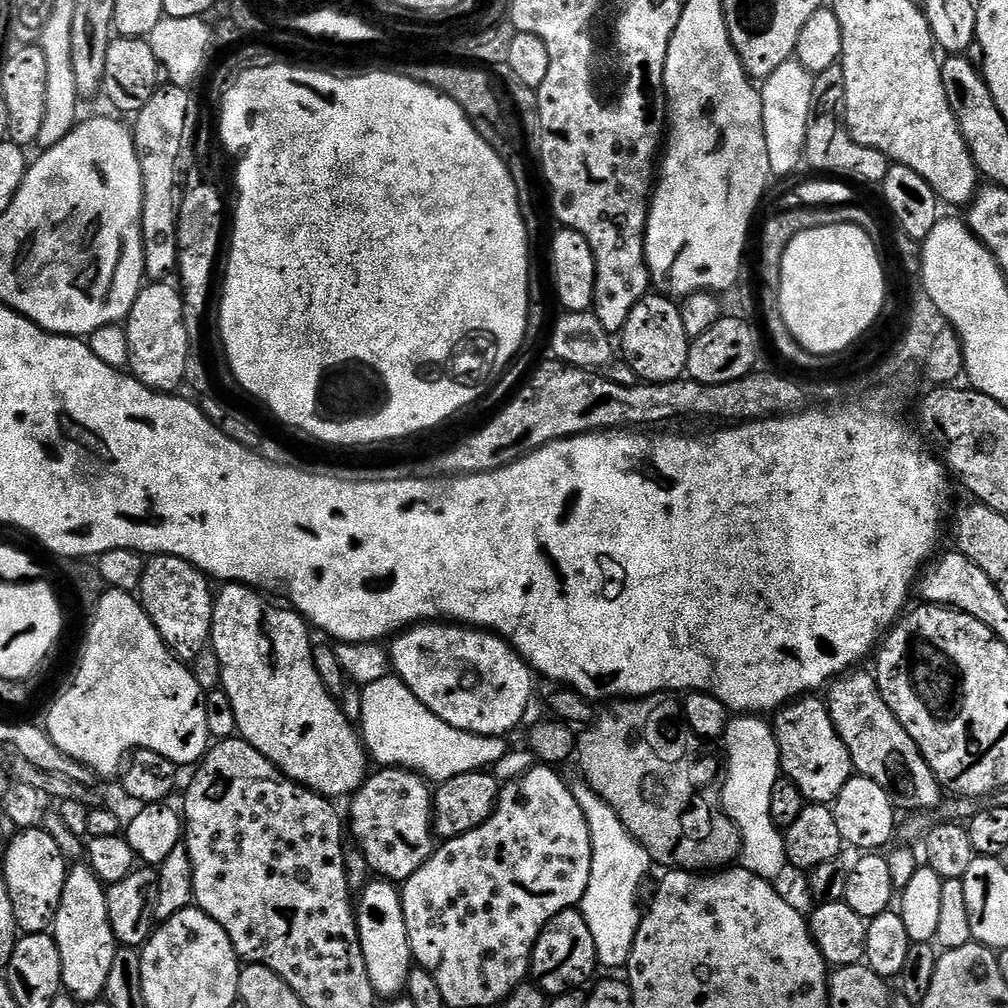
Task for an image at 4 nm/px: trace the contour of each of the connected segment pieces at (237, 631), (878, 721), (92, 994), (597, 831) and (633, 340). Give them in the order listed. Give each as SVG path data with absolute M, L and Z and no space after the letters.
M225 583L224 588L215 593L214 603L212 606L212 635L210 637L210 648L216 651L216 660L220 663L220 680L222 690L230 698L230 706L234 706L234 718L236 719L236 730L239 739L245 740L250 746L254 746L254 750L258 750L258 754L262 754L274 767L282 774L286 774L294 782L298 782L302 786L306 786L310 790L314 790L318 794L329 798L337 798L336 796L351 797L358 789L363 786L364 781L370 775L370 757L365 749L364 741L358 731L357 725L353 721L346 718L346 714L340 709L340 701L333 693L326 690L326 686L322 682L322 678L318 678L318 670L314 666L314 658L312 657L312 649L314 640L308 637L310 633L309 625L303 616L291 607L275 608L272 604L267 604L263 600L265 597L261 595L255 588L248 588L245 584Z
M849 670L837 676L826 688L827 706L842 742L846 742L846 750L850 750L853 769L878 782L897 810L905 808L908 814L928 814L931 808L939 809L946 792L940 787L934 770L930 770L914 738L910 738L902 722L898 722L894 710L886 706L875 675L871 671L856 671L860 670Z
M80 862L69 867L68 877L62 886L62 902L50 932L56 937L58 954L62 958L63 991L77 1002L99 1001L104 995L106 978L110 978L110 966L118 945L110 926L106 886L87 863Z
M573 783L571 789L588 823L592 861L590 882L578 910L586 918L586 926L590 926L590 934L594 937L597 965L601 969L623 969L630 958L642 915L642 908L636 905L640 883L647 878L648 871L653 871L654 865L648 851L638 843L634 834L630 834L630 830L626 830L626 826L622 826L622 818L610 810L608 803L589 784L579 783Z
M664 294L643 296L638 306L630 310L630 318L626 318L624 331L618 336L619 347L620 344L624 347L623 363L629 364L634 374L638 374L646 384L681 379L688 370L689 343L680 304Z

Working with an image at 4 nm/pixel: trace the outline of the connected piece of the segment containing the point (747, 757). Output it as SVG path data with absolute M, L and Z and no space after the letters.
M740 714L728 721L728 728L722 737L722 744L728 747L728 768L726 764L726 775L722 780L722 807L724 815L729 816L740 830L742 847L739 859L742 861L742 867L758 874L764 880L775 881L776 876L782 875L784 868L786 869L786 857L781 829L777 828L770 818L770 794L774 790L774 782L781 779L782 773L776 733L773 725L764 720L767 719L756 714Z

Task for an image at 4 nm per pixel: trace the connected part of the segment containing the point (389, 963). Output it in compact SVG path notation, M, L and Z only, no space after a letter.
M372 878L366 887L358 893L358 903L354 908L356 927L360 929L360 945L362 958L366 958L366 974L370 974L370 982L374 986L377 997L396 998L407 989L408 976L414 967L410 938L406 934L406 918L402 914L402 898L400 888L391 880Z

